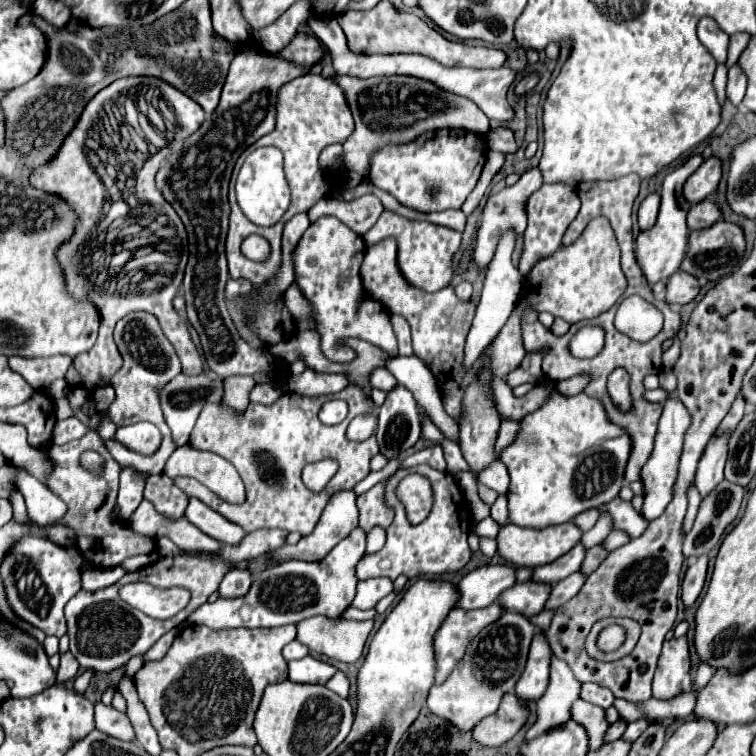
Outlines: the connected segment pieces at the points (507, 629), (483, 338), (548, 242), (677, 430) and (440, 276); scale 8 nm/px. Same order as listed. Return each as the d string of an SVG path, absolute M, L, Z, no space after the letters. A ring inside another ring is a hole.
M506 611L496 623L488 625L470 641L466 655L446 683L430 689L428 709L438 717L448 719L462 731L472 731L476 723L496 713L504 693L514 691L514 685L524 671L534 631L536 627L528 617L520 615L518 611Z
M508 229L500 241L498 241L498 247L496 247L496 253L486 269L486 279L484 279L484 289L482 289L482 299L480 299L480 305L476 309L476 317L474 317L474 323L472 323L472 329L468 333L468 343L466 343L466 363L470 365L472 361L476 361L480 355L480 351L496 337L496 333L502 329L502 325L506 323L508 315L512 313L512 307L516 305L518 297L520 297L520 291L522 291L522 283L524 283L524 277L518 273L518 267L512 265L512 251L514 251L514 245L516 245L516 231L514 229Z
M562 183L542 185L536 193L530 195L528 205L526 205L528 227L526 227L526 233L524 233L524 251L522 251L522 259L520 259L520 265L518 265L522 275L526 275L532 269L536 259L546 257L560 247L564 231L576 219L578 209L580 209L580 197L576 193L576 189L562 185ZM540 211L544 211L544 215L540 215Z
M670 397L664 403L664 411L662 411L662 417L658 421L654 451L652 451L648 463L642 467L642 473L640 473L642 485L644 485L642 515L648 521L660 517L664 513L664 507L668 507L668 503L672 501L672 487L676 483L680 455L682 455L682 447L684 447L684 431L688 431L688 423L692 423L692 415L688 415L688 409L684 407L684 403L680 403L680 399L676 399L676 397Z
M382 219L374 225L374 229L370 229L364 235L364 241L368 247L372 247L386 237L396 239L396 243L398 243L398 269L410 285L414 285L426 293L436 293L436 291L448 287L448 283L452 279L452 275L448 275L448 273L454 273L452 259L462 243L462 235L458 231L438 227L438 225L432 225L426 221Z

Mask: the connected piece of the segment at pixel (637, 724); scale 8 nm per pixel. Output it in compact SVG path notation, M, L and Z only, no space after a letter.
M638 719L638 721L630 721L630 723L628 723L628 729L626 729L626 733L624 733L622 739L634 741L634 739L638 739L638 737L646 731L646 727L648 727L648 721L642 721L642 719Z

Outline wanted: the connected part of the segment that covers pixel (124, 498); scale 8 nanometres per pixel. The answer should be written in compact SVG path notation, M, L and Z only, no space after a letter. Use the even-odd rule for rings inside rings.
M122 469L120 473L120 491L117 496L118 517L128 521L128 517L138 509L142 503L144 481L136 477L136 469Z

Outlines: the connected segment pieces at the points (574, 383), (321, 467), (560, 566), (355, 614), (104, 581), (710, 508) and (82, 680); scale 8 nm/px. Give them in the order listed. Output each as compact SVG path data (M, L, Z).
M580 373L580 375L574 375L566 381L558 381L556 383L556 389L562 391L564 395L578 395L584 391L584 387L590 383L590 375L588 373Z
M323 460L315 464L308 464L302 473L304 485L312 491L322 491L326 487L326 483L334 477L334 473L338 470L338 465L333 464L332 460Z
M580 541L576 547L572 547L572 551L568 551L560 559L556 559L544 567L536 567L532 579L544 581L544 583L558 583L560 579L564 579L580 569L580 563L584 563L584 555L586 555L586 549Z
M348 607L346 611L344 611L344 619L348 619L348 621L364 621L364 619L372 619L376 615L376 611L374 609L368 609L368 611L358 611L358 609L354 609L354 607Z
M112 567L112 569L90 569L82 573L82 589L86 591L96 591L102 587L108 587L116 583L124 575L124 569Z
M722 481L700 505L698 517L694 521L694 527L690 533L686 533L684 537L684 557L686 559L698 559L700 555L708 555L720 541L724 529L736 519L738 511L740 511L740 503L744 497L744 487L730 483L730 481Z
M87 669L83 674L79 675L74 681L74 690L83 694L90 685L94 671Z

